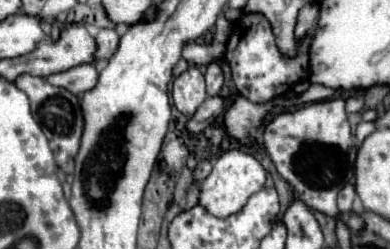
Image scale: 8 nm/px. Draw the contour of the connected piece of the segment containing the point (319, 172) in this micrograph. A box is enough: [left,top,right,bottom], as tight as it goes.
[265,93,355,217]

